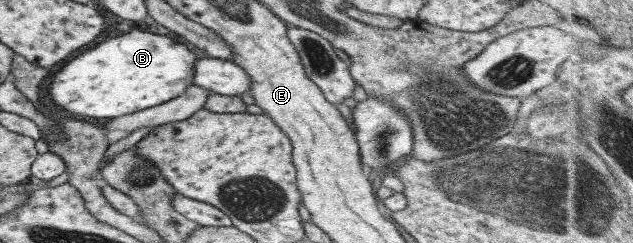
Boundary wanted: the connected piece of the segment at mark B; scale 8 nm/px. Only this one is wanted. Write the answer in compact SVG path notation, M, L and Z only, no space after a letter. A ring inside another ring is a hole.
M128 31L120 37L102 41L96 47L86 49L78 57L66 61L66 65L62 65L61 68L58 67L46 85L46 95L50 103L66 111L68 117L80 115L94 119L113 119L160 105L178 97L192 85L193 67L198 59L180 42L179 38L172 35L159 35L145 31Z

